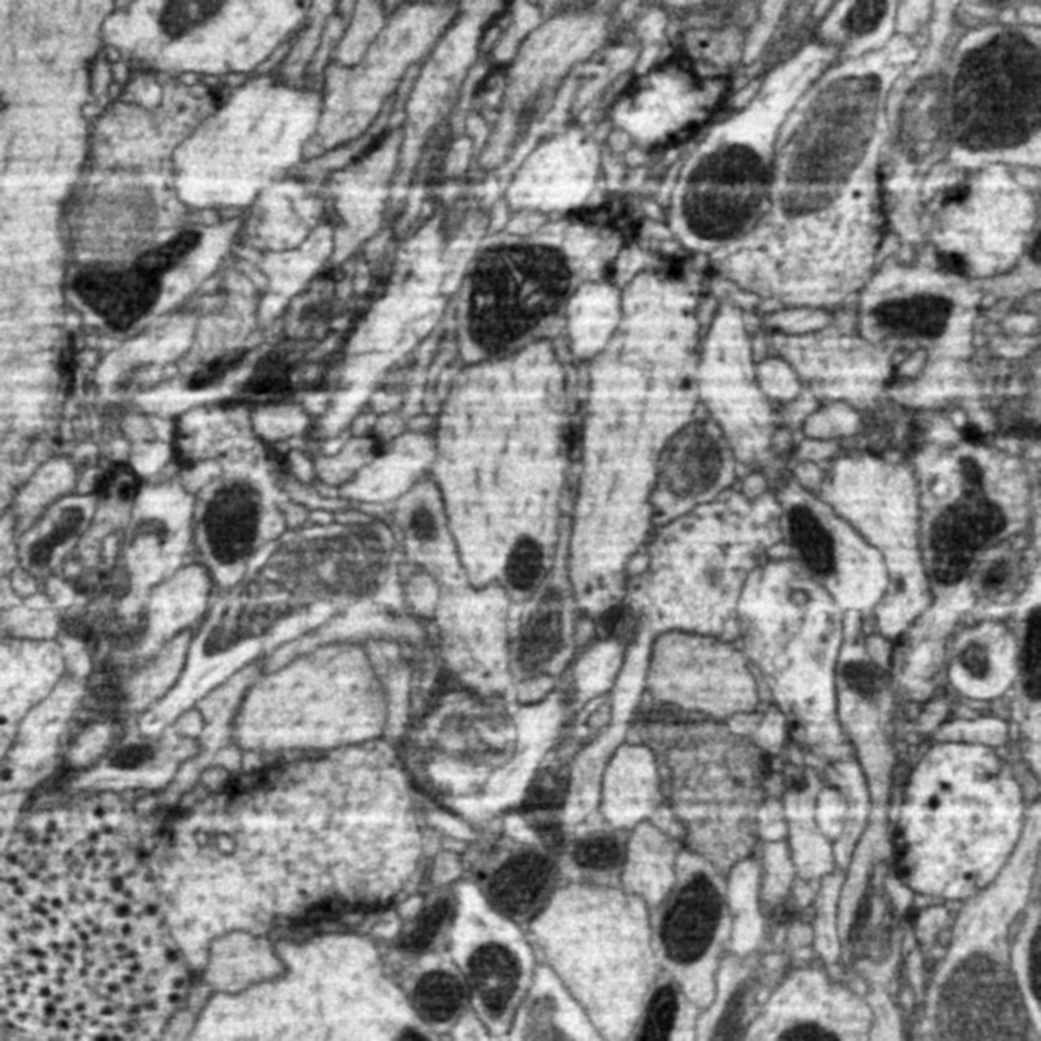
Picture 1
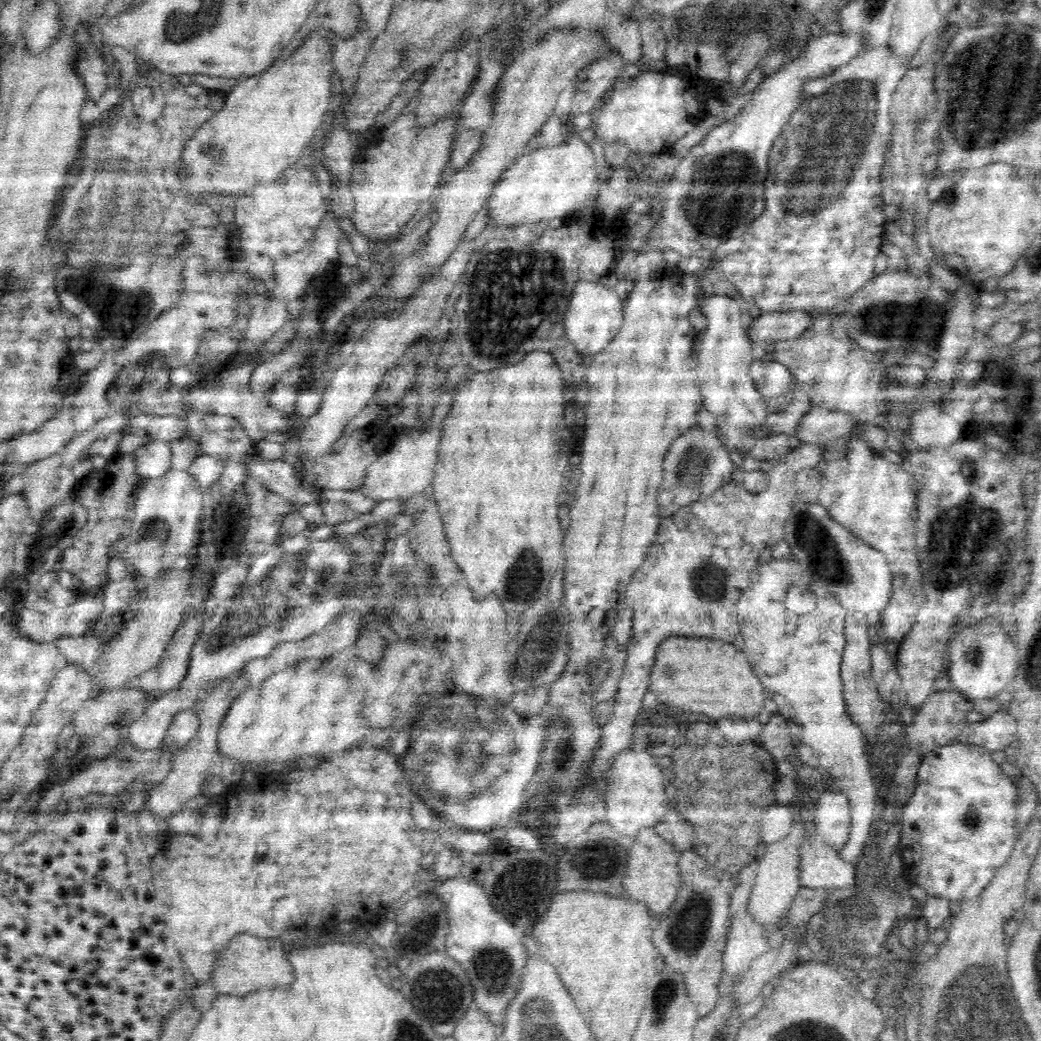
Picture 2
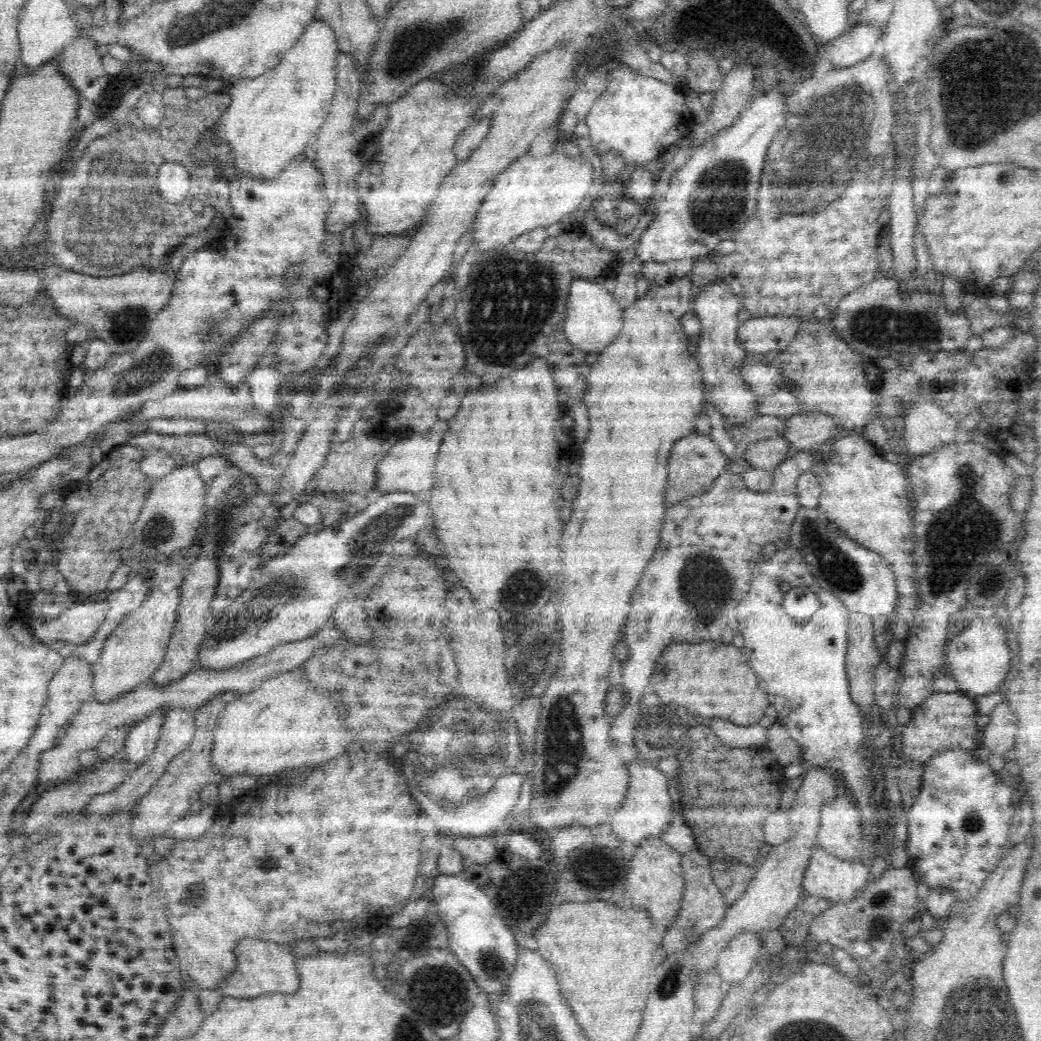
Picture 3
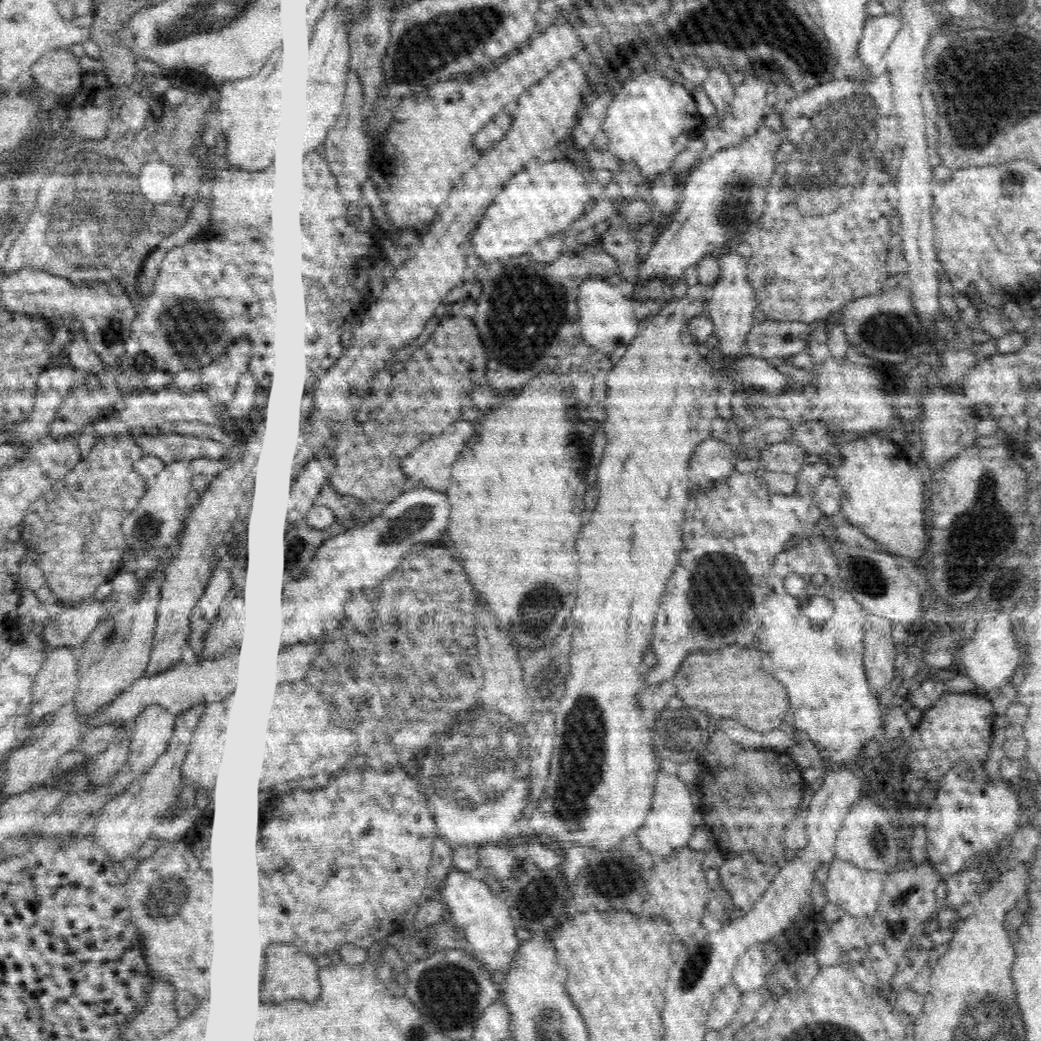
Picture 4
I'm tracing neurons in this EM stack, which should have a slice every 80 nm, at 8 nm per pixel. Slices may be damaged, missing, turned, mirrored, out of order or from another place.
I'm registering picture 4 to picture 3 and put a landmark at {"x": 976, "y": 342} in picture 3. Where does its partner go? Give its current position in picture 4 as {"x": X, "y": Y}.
{"x": 997, "y": 343}

